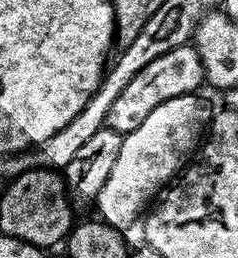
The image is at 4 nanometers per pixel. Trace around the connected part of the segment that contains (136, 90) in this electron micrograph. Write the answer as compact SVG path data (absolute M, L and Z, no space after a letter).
M189 43L176 46L176 50L168 50L168 54L160 54L160 58L148 62L148 66L144 66L144 70L140 70L140 74L128 82L127 88L116 98L116 102L112 102L112 110L108 110L106 127L123 134L136 130L136 126L140 126L140 122L144 122L144 118L148 118L148 114L160 106L160 102L168 102L168 98L189 92L197 93L201 89L198 87L203 84L201 58L195 45Z

